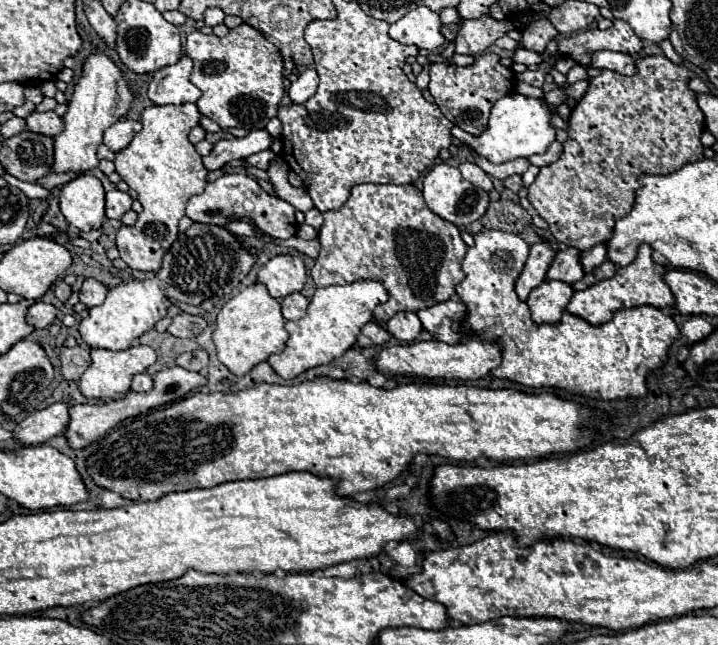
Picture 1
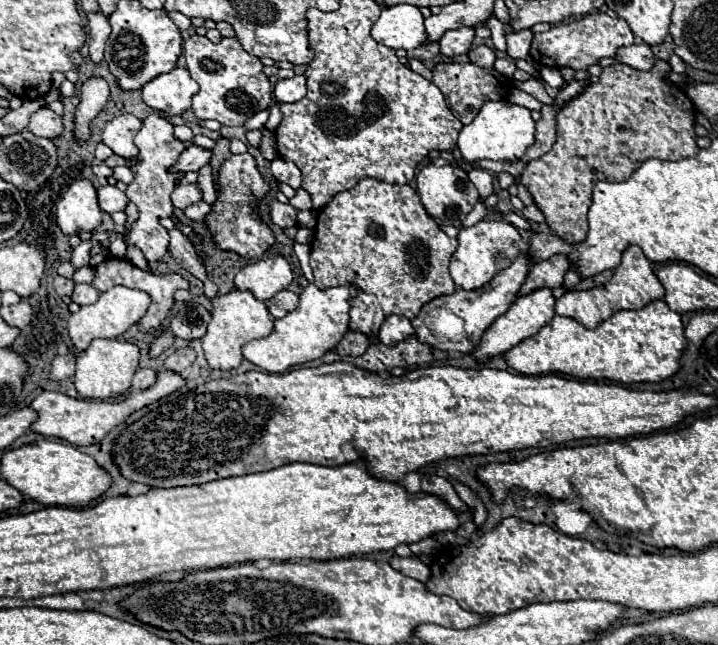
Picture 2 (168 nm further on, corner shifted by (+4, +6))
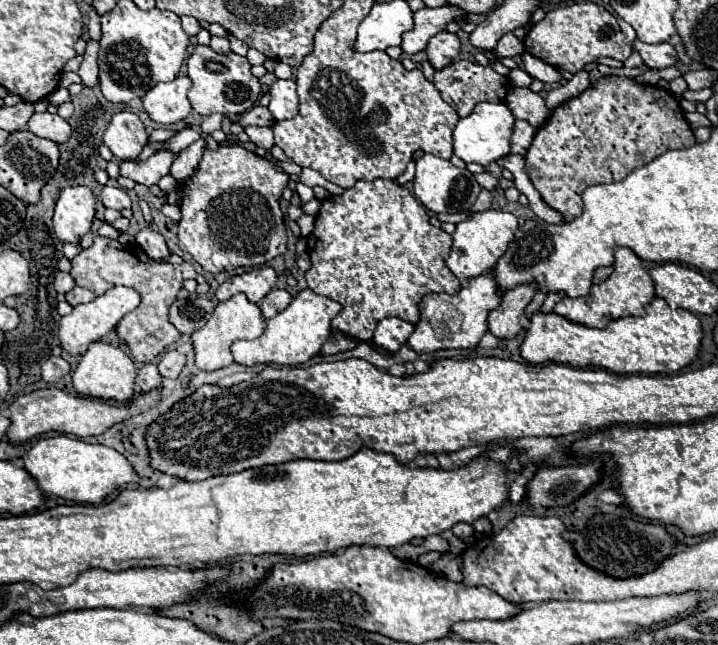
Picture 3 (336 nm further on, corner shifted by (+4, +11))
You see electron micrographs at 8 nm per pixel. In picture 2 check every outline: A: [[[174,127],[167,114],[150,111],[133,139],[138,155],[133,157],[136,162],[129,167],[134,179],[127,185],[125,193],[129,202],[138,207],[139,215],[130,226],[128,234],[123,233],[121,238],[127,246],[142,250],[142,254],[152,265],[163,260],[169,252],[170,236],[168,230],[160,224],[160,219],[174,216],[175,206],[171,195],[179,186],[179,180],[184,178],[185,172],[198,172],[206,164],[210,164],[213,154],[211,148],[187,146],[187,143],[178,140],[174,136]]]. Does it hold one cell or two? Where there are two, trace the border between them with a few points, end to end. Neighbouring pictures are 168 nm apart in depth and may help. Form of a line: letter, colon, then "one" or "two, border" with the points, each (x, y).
A: two, border (187, 146), (172, 167), (173, 170), (184, 172)

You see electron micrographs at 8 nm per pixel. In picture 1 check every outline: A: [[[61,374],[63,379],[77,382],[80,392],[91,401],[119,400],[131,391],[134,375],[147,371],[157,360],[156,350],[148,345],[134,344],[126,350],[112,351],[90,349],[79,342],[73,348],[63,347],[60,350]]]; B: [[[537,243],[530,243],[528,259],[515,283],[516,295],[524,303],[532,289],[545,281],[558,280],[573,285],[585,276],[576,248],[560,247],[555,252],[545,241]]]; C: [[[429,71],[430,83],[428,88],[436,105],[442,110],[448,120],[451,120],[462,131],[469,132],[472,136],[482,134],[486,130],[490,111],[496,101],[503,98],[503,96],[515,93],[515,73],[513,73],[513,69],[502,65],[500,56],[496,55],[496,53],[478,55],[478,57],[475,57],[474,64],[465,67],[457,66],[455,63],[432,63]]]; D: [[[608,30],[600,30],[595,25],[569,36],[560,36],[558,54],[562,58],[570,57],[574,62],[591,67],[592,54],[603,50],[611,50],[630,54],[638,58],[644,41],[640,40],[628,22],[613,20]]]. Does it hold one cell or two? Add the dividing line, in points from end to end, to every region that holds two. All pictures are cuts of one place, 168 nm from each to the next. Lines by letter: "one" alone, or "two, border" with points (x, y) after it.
A: two, border (91, 349), (89, 351), (90, 363), (77, 382)
B: two, border (556, 252), (545, 272), (545, 280)
C: one
D: one

